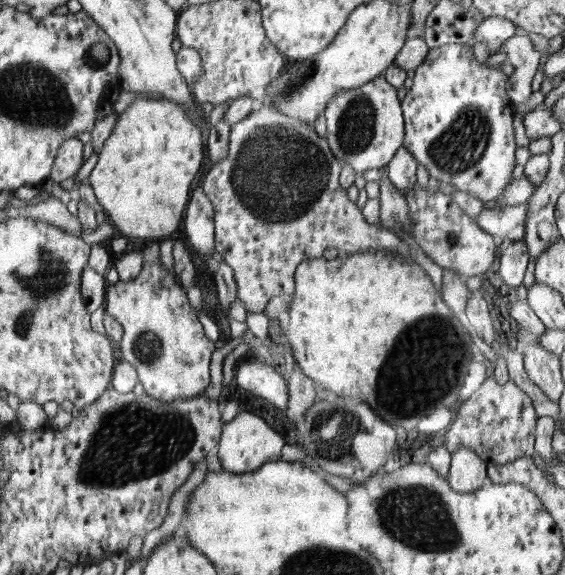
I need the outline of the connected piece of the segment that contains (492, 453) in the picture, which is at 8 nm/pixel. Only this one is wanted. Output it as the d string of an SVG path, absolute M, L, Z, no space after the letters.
M495 376L486 377L478 390L462 402L456 420L446 430L445 444L451 454L458 449L470 449L489 465L503 465L535 455L537 421L532 400L514 381L500 384Z

